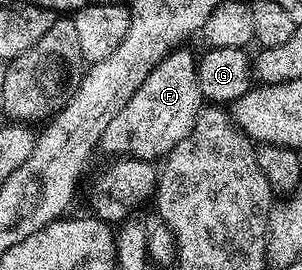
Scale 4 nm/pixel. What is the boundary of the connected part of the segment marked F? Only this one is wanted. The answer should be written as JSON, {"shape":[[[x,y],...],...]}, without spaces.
{"shape":[[[187,47],[173,48],[161,59],[157,68],[153,68],[151,74],[147,74],[143,86],[139,86],[139,90],[135,90],[131,102],[127,102],[127,106],[123,106],[123,110],[119,110],[119,114],[115,114],[115,118],[111,118],[111,126],[107,126],[101,139],[100,147],[102,149],[106,148],[107,151],[113,152],[109,154],[133,156],[136,160],[157,162],[168,156],[170,150],[175,146],[179,146],[179,142],[183,142],[183,138],[187,138],[187,134],[191,134],[191,126],[203,107],[203,97],[197,85],[198,57],[192,56],[185,48]]]}

